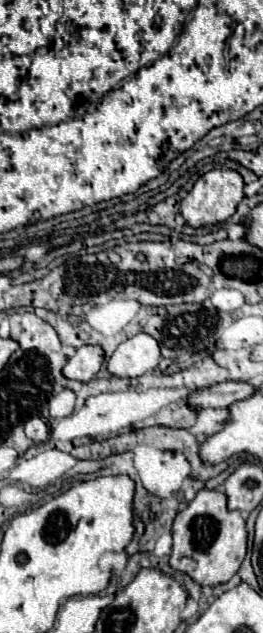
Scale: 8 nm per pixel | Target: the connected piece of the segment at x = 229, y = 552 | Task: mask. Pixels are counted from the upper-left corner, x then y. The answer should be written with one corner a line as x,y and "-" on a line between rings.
201,490
173,522
173,552
169,564
187,572
201,586
217,586
235,576
247,554
247,528
241,512
227,510
223,490

